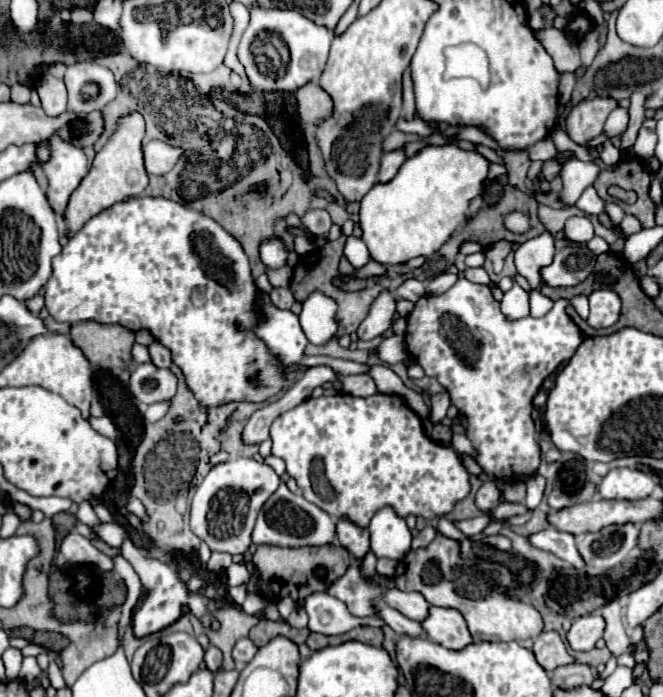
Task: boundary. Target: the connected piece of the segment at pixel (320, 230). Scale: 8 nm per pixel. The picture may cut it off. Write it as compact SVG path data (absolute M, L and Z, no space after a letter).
M312 209L312 211L308 211L308 213L302 217L302 223L304 223L306 229L308 229L310 233L314 233L316 237L328 239L328 231L330 231L330 227L332 227L332 221L330 221L328 211L324 211L324 209Z

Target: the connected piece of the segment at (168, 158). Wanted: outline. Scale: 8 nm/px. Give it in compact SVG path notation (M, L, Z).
M150 141L148 145L144 145L146 171L152 173L152 175L168 173L174 167L180 153L182 151L178 151L178 147L170 147L162 141Z

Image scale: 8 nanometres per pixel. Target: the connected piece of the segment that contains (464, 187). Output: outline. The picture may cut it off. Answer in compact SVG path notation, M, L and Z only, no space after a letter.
M454 143L426 145L416 155L408 157L392 181L374 183L374 187L360 201L360 229L370 257L380 265L396 265L406 263L412 257L428 257L436 253L450 239L450 235L466 223L468 205L482 191L482 181L488 175L488 167L490 161L482 153L474 149L460 149Z

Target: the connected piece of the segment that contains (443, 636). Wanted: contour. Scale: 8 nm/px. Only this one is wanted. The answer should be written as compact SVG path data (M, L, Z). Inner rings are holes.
M430 607L430 615L426 621L422 621L422 627L426 629L428 637L448 649L462 649L470 643L470 633L466 627L462 627L462 613L454 609L442 609L442 607Z

